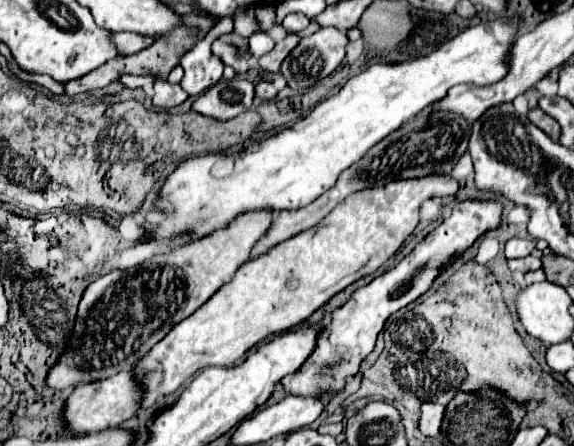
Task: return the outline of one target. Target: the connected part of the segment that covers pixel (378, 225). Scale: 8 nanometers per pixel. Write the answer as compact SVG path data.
M441 174L391 180L381 188L359 190L337 204L331 214L311 230L305 230L273 246L259 258L249 260L237 270L229 286L217 290L197 314L185 318L181 326L173 326L173 330L153 346L145 358L135 362L133 374L137 374L137 382L147 388L141 408L149 408L157 398L177 392L183 382L191 380L203 368L233 366L261 340L305 322L349 284L375 274L419 224L419 208L423 200L451 196L457 190L459 182Z

